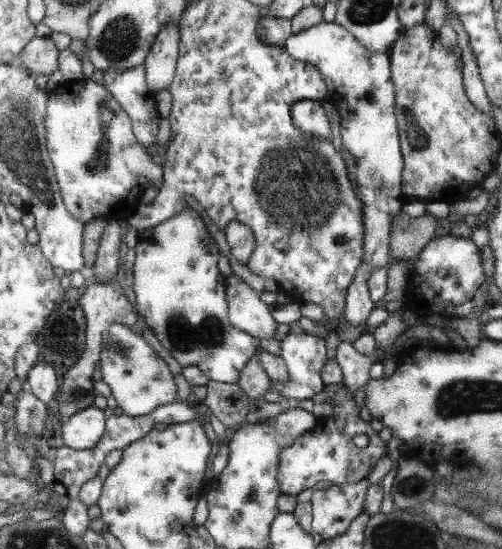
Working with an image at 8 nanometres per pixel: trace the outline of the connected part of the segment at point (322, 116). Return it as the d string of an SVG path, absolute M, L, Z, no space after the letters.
M303 100L292 105L292 122L302 132L317 139L331 140L330 121L318 100Z

